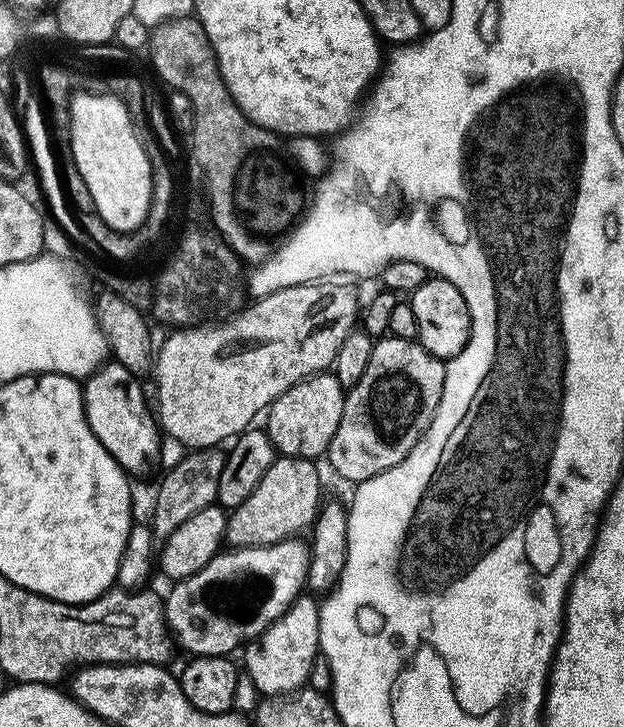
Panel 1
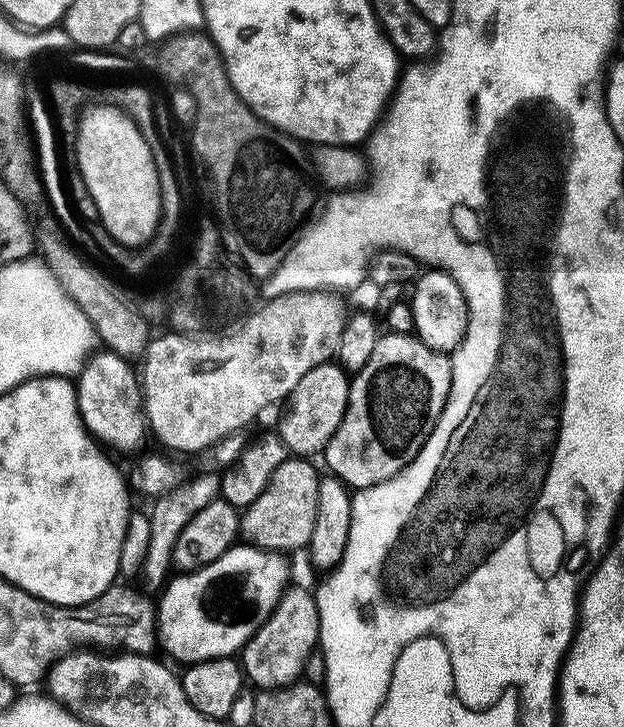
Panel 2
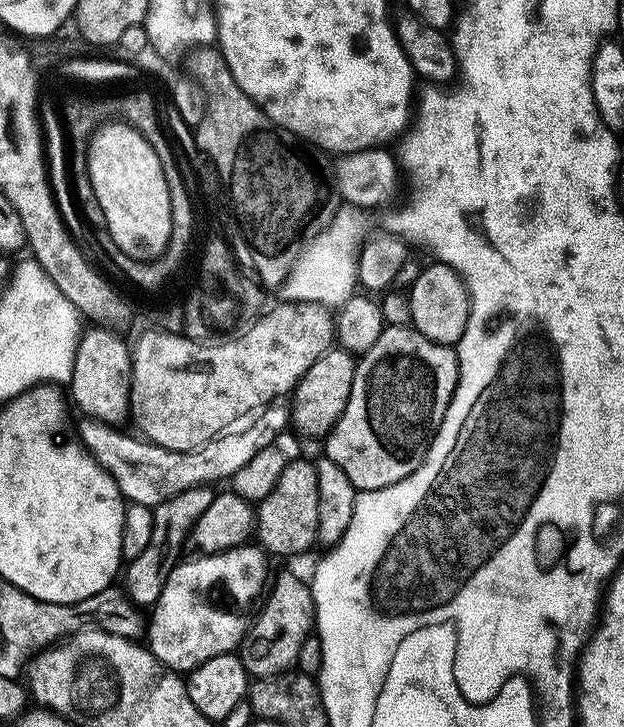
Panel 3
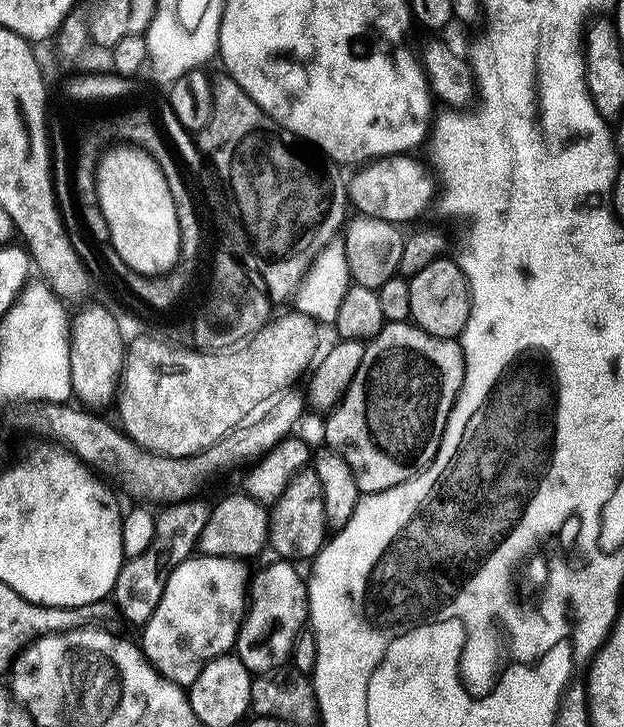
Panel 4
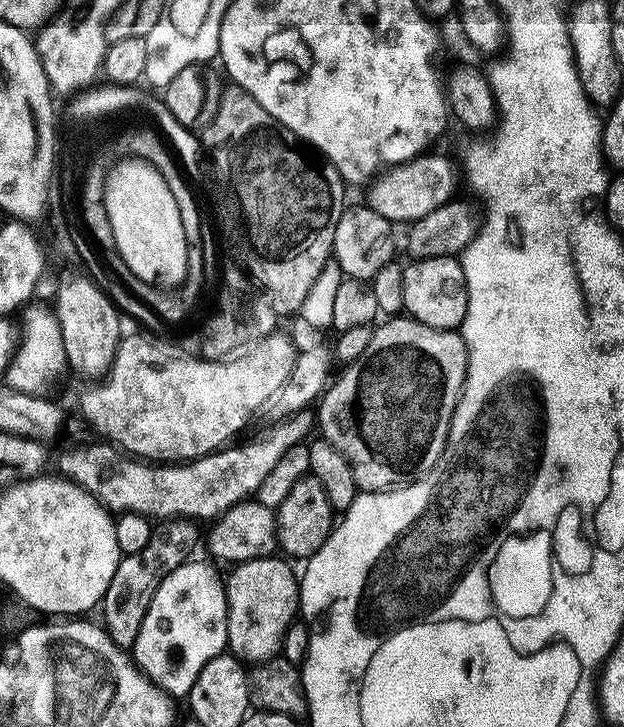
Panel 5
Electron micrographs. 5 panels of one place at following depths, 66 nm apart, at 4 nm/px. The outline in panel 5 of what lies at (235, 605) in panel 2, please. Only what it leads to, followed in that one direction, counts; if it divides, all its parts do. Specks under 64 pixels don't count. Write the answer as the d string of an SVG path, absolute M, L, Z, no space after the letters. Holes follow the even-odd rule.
M192 563L178 566L178 570L170 573L162 586L158 586L150 602L150 610L146 610L142 630L138 630L138 638L130 649L131 659L137 669L172 698L187 697L198 674L202 674L202 666L206 666L210 658L221 655L228 647L228 594L225 581L216 577L210 565Z

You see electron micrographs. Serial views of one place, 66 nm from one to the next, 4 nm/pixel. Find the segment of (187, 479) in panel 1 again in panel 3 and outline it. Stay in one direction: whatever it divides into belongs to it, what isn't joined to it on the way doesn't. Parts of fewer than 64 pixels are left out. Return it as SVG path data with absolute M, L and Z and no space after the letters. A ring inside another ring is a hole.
M208 486L186 488L183 492L160 501L152 508L154 534L150 534L150 543L147 544L146 550L142 550L142 554L138 554L138 558L127 561L122 572L122 580L124 576L123 595L137 609L151 609L159 600L166 578L175 570L178 561L181 559L180 551L183 550L184 543L186 545L189 543L192 531L198 520L202 518L202 514L206 514L206 506L210 506L213 495L213 489Z

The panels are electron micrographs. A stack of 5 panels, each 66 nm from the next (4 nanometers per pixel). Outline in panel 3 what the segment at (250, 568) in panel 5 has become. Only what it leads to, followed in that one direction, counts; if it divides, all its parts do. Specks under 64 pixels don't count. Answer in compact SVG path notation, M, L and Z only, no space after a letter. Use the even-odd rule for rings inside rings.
M284 572L272 584L272 593L264 604L257 620L251 621L248 632L240 641L238 655L247 670L249 677L277 676L279 672L287 672L297 663L299 650L314 628L316 619L316 603L312 600L312 590L307 583L304 584L292 572Z

